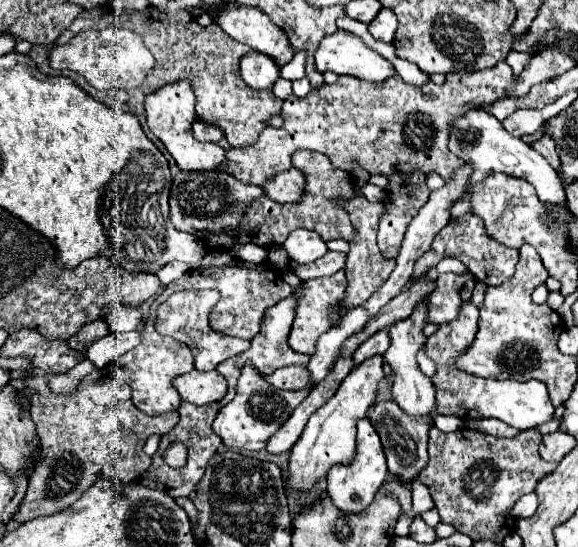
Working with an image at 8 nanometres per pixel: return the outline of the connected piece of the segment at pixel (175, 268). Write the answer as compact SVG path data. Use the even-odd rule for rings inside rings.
M169 262L169 264L165 264L165 266L157 272L157 276L161 278L161 284L163 284L163 286L167 286L169 282L173 282L173 280L181 278L187 270L189 270L189 266L187 266L187 264L181 264L181 262Z

